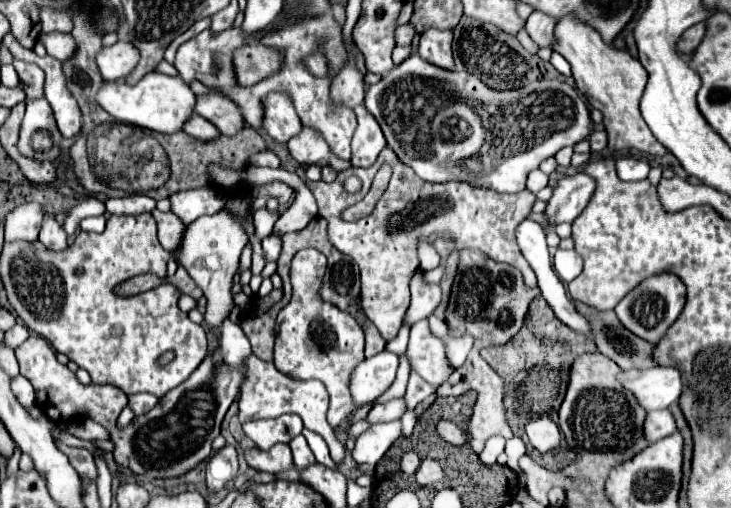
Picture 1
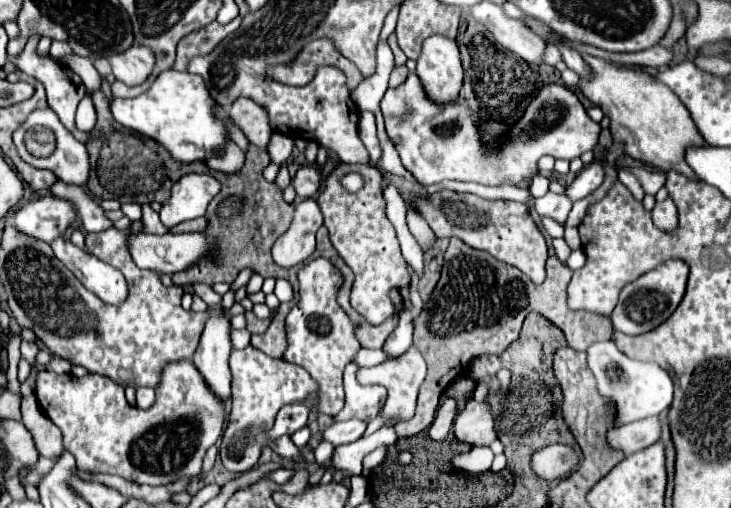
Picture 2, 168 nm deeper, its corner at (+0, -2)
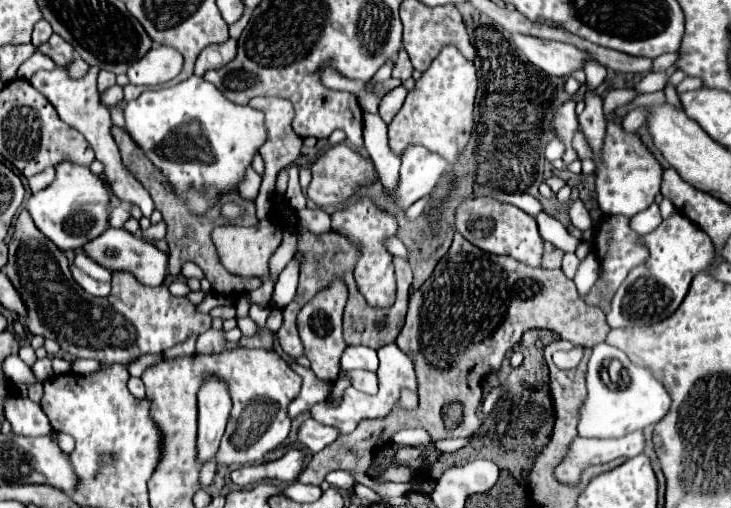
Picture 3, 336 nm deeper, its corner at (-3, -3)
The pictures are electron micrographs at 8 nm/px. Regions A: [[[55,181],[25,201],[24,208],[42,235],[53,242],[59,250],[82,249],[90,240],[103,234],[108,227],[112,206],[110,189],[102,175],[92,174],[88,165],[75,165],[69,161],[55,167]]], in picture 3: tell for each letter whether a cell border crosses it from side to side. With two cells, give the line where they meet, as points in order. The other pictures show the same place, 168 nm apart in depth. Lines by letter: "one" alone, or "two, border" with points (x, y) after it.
A: one

